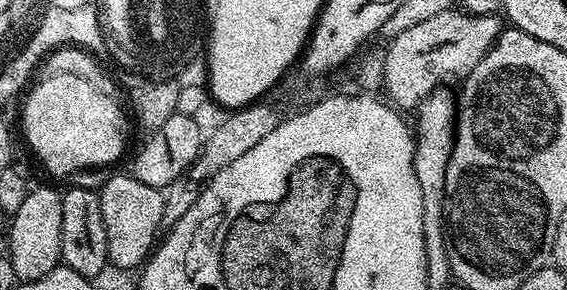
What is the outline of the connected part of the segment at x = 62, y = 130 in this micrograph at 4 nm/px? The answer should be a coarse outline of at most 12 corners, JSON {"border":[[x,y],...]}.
{"border":[[70,74],[24,95],[21,126],[53,174],[125,150],[120,101]]}

